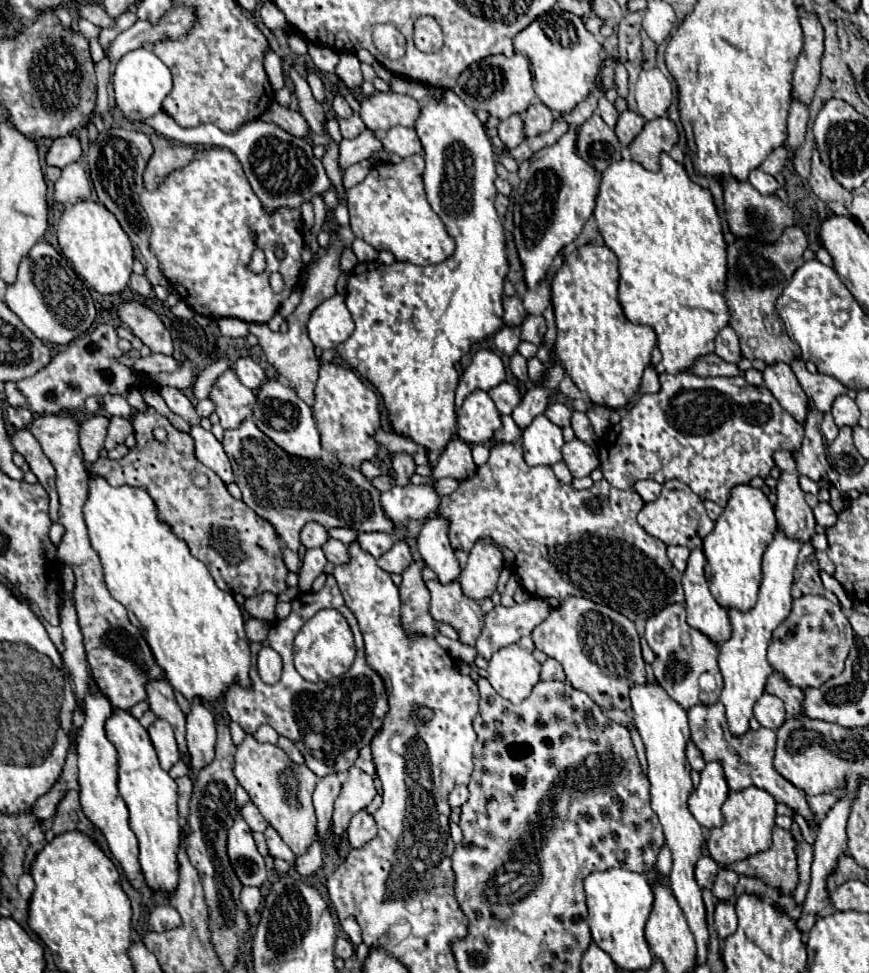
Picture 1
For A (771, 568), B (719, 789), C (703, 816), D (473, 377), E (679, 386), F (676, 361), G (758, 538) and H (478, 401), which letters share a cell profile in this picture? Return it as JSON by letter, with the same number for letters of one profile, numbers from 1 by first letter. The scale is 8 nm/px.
{"A":1,"B":2,"C":2,"D":3,"E":4,"F":5,"G":6,"H":7}

